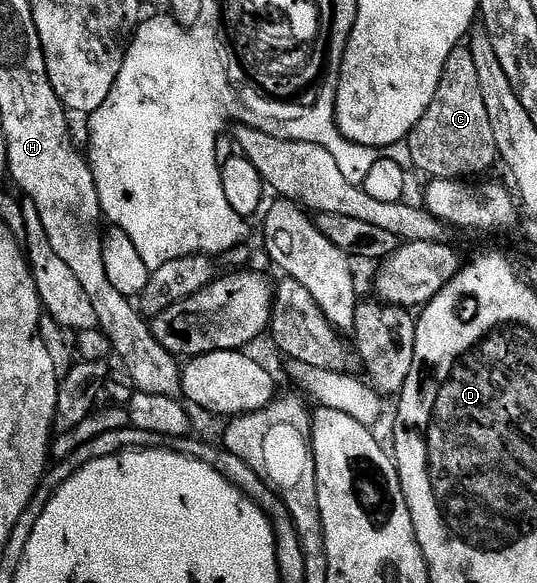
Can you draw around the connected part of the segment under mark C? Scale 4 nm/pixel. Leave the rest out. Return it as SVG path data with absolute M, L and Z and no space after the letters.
M462 43L447 55L435 99L431 107L419 119L408 135L413 168L417 173L426 173L426 178L439 181L473 179L476 173L485 173L493 164L498 164L495 131L491 131L491 119L487 119L487 106L483 103L483 91L479 88L482 70L477 70L477 61Z

